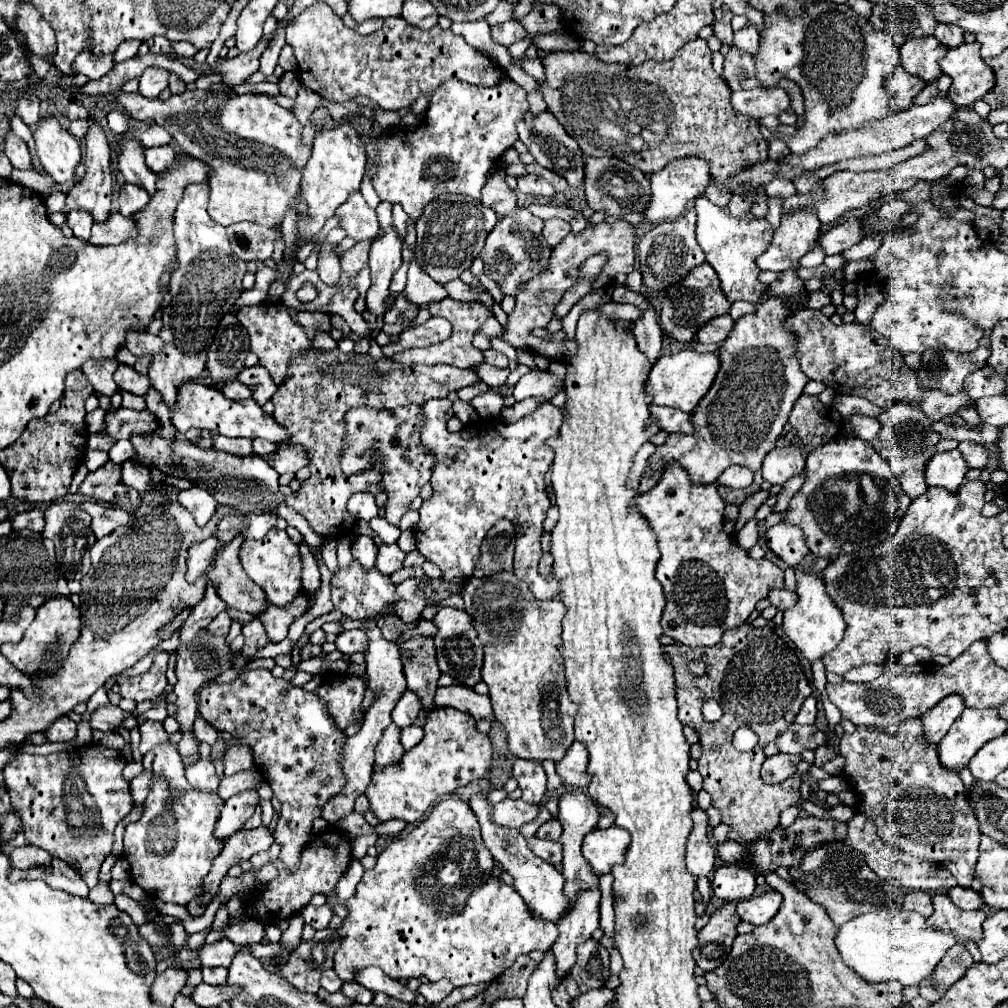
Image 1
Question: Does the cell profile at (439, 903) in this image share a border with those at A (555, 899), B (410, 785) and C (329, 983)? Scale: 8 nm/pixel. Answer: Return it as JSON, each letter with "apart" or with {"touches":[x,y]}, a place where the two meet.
{"A":{"touches":[480,833]},"B":{"touches":[436,802]},"C":{"touches":[338,975]}}

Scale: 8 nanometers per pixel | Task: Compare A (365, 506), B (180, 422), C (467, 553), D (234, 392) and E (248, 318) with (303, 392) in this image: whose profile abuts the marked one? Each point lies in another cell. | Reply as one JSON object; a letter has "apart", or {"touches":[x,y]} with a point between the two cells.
{"A":{"touches":[347,506]},"B":{"touches":[283,427]},"C":{"touches":[433,398]},"D":"apart","E":{"touches":[290,365]}}

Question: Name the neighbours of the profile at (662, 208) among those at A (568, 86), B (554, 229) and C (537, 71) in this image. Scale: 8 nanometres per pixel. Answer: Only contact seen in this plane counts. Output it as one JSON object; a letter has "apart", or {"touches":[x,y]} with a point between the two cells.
{"A":{"touches":[684,157]},"B":"apart","C":"apart"}

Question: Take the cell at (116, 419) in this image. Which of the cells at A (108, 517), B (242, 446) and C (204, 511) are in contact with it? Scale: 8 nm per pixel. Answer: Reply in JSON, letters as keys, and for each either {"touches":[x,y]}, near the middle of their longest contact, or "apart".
{"A":"apart","B":"apart","C":"apart"}

